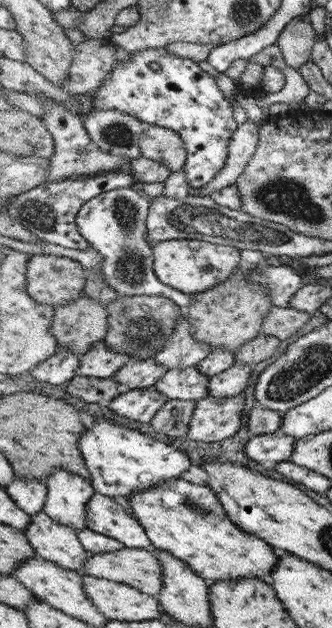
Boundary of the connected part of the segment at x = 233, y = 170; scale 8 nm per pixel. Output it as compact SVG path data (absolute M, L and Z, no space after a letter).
M251 121L239 125L228 144L228 157L225 166L209 184L194 193L209 197L213 192L236 184L239 175L246 169L250 158L257 150L259 127Z

